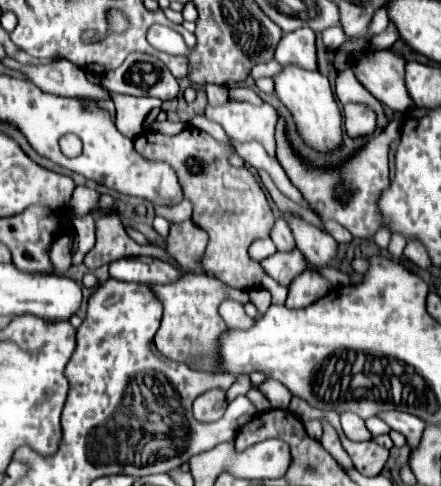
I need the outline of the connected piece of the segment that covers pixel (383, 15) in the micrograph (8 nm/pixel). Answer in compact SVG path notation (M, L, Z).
M381 10L379 14L375 14L375 20L371 22L371 32L373 32L373 34L379 34L379 32L383 32L383 30L387 28L387 24L389 24L387 10Z

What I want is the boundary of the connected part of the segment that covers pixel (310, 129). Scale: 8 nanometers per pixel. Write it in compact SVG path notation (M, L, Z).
M285 64L279 74L273 76L275 94L291 110L301 136L317 150L333 150L341 144L341 112L331 92L329 80L319 70L305 70L297 64Z

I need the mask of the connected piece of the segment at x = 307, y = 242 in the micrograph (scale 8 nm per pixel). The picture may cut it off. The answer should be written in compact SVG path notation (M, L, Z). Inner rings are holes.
M285 214L285 220L289 222L289 226L293 230L297 248L303 252L303 256L307 258L307 262L313 268L329 266L335 260L337 242L333 236L317 230L315 226L311 226L311 224L307 224L307 222L291 216L291 214Z

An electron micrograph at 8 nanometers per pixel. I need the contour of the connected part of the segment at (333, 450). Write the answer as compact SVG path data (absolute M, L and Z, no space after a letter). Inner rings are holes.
M323 424L323 448L325 448L345 470L351 470L351 468L353 468L353 462L351 462L351 458L347 456L347 452L343 450L337 432L335 432L333 428L329 428L329 424Z

